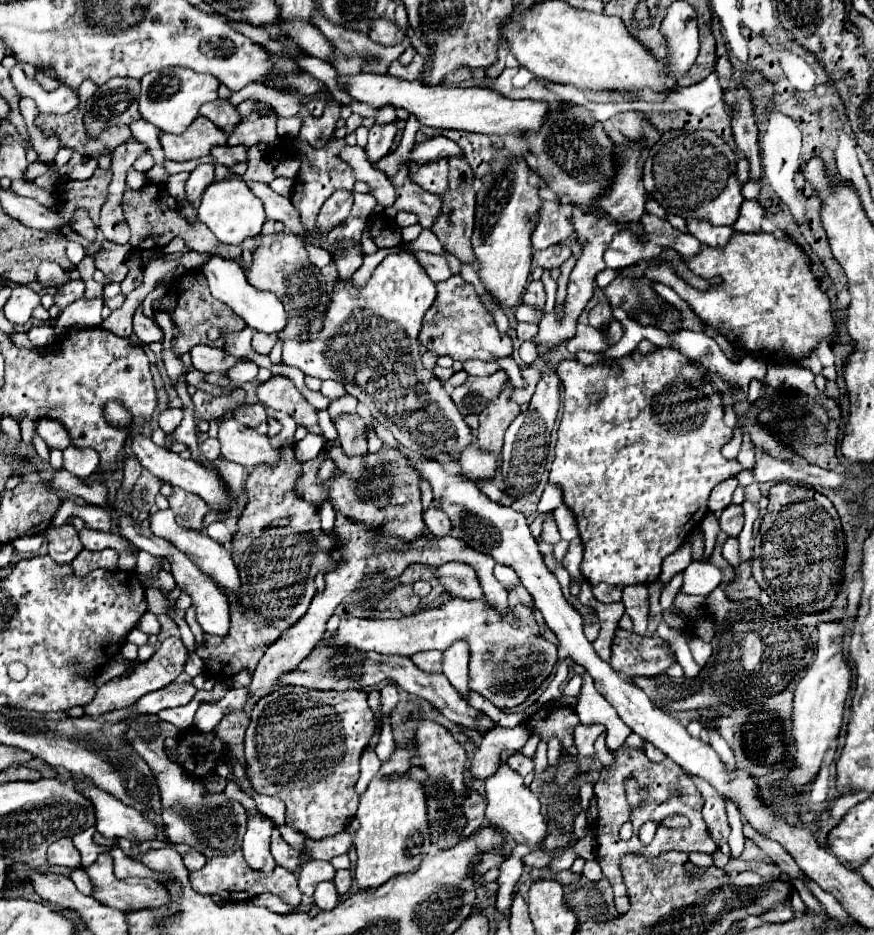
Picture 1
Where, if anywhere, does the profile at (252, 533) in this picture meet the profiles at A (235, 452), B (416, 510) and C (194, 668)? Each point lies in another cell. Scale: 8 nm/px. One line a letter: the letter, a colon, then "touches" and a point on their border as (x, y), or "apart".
A: touches (268, 461)
B: touches (301, 496)
C: touches (201, 659)

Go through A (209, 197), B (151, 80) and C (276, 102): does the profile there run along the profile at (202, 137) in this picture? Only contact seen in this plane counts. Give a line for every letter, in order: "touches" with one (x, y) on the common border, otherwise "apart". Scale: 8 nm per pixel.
A: apart
B: touches (181, 132)
C: apart

